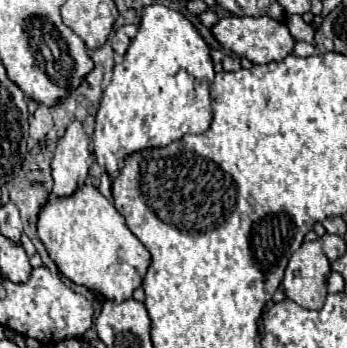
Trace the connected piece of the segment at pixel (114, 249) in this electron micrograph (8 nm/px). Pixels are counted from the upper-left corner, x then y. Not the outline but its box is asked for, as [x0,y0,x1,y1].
[37,183,151,303]

